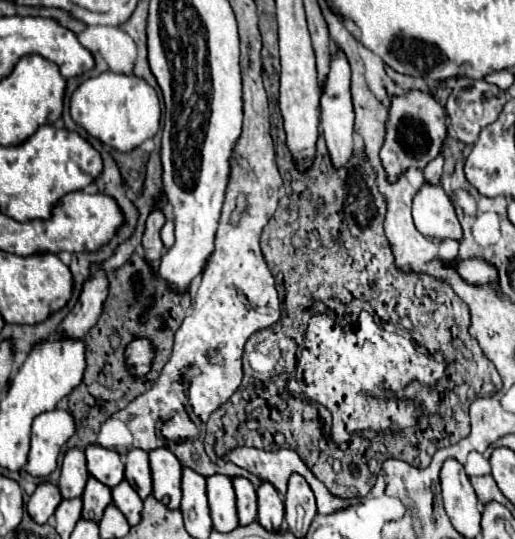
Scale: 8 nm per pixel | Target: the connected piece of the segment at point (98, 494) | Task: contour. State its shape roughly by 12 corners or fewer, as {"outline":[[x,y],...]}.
{"outline":[[88,478],[82,518],[98,522],[112,502],[110,488]]}

